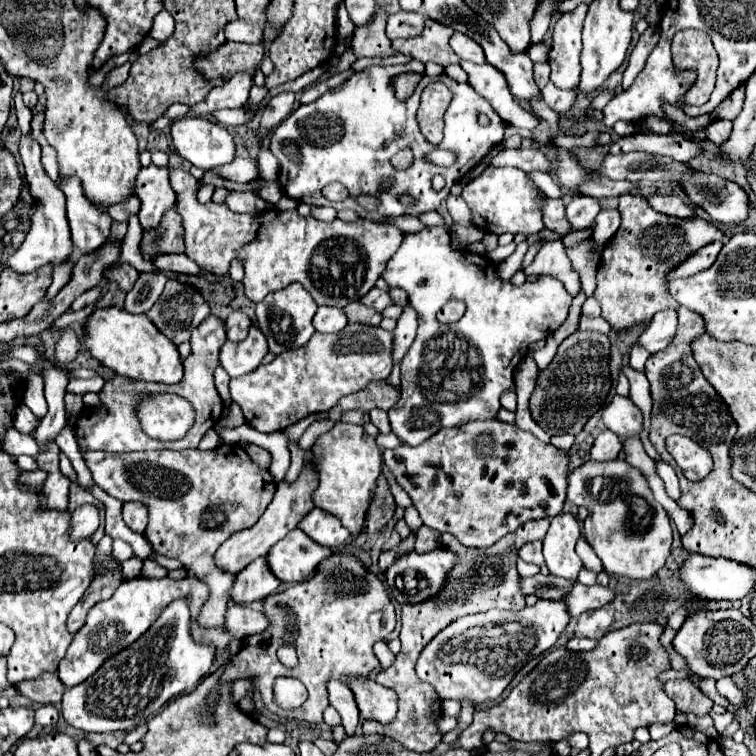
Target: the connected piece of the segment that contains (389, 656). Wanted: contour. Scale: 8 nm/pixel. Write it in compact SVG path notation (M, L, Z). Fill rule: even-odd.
M384 641L376 643L373 647L373 651L383 669L390 667L395 660L395 655L389 650L387 643Z

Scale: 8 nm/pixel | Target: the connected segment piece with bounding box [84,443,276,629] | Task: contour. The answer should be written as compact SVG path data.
M220 445L212 451L202 449L160 449L160 451L134 451L134 453L106 453L106 451L92 451L84 455L84 461L88 469L92 471L94 483L104 489L110 497L116 497L118 501L140 501L148 507L148 527L144 531L144 537L150 541L152 549L158 555L170 557L180 561L186 569L194 573L200 581L204 581L210 589L208 601L200 607L198 625L202 629L212 629L212 603L228 603L228 589L232 587L232 573L216 571L216 565L212 561L212 553L216 547L220 547L226 537L240 529L252 527L260 513L268 507L268 503L274 497L274 477L270 471L262 471L258 465L252 463L244 447L240 445Z

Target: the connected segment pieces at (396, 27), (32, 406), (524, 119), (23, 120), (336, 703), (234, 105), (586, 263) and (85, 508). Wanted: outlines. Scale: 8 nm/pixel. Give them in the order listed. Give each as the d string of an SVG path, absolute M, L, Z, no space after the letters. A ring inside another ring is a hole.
M400 11L394 13L392 17L388 17L388 25L386 25L386 35L390 39L396 37L418 37L424 29L424 15L420 13L408 13L408 11Z
M30 375L26 379L22 403L38 417L42 417L48 411L48 403L44 401L44 379L40 375Z
M468 61L460 63L462 69L468 73L470 77L470 85L490 101L490 105L494 107L494 111L510 121L516 128L533 130L538 125L537 117L531 112L520 107L506 85L506 77L504 73L500 73L496 67L484 63L484 65L472 65Z
M18 91L18 93L14 95L14 107L16 107L16 115L18 115L18 125L20 125L20 129L22 129L24 133L28 133L30 121L32 121L32 113L30 113L30 109L22 103L22 91Z
M330 681L328 683L328 693L330 693L330 705L342 717L342 725L346 729L346 735L348 737L352 737L352 733L356 735L360 713L358 713L358 707L356 707L354 693L340 681Z
M240 73L240 77L234 77L232 81L228 81L228 85L212 89L202 103L192 107L194 109L192 115L210 117L212 111L218 111L218 109L238 109L248 99L250 83L252 83L252 77L248 73Z
M592 237L584 239L582 243L576 243L572 247L566 247L566 255L572 261L572 267L580 273L582 279L582 291L586 293L586 297L594 295L594 287L596 287L596 267L598 261L596 259L596 249L592 247Z
M82 505L72 513L70 521L70 531L68 537L70 541L84 541L90 539L98 529L98 511L94 505Z

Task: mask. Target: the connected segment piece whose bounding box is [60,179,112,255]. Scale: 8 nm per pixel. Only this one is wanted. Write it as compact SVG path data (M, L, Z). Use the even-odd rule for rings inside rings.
M62 179L60 189L66 195L66 209L74 247L84 255L96 253L110 237L110 215L102 209L96 209L96 205L90 205L90 201L80 189L80 181Z

